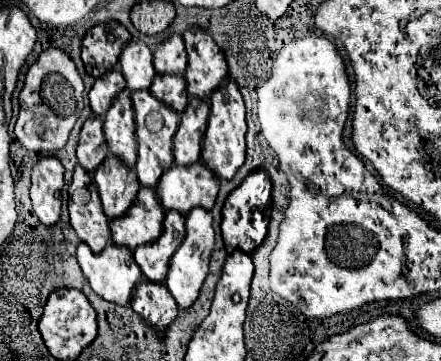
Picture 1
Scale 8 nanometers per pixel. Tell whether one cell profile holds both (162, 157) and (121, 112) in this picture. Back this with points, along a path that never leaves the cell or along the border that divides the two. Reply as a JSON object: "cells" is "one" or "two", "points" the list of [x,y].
{"cells":"two","points":[[132,93],[130,97],[132,100],[132,107],[134,110],[134,119],[136,124],[135,134],[137,141],[137,161],[134,168]]}

